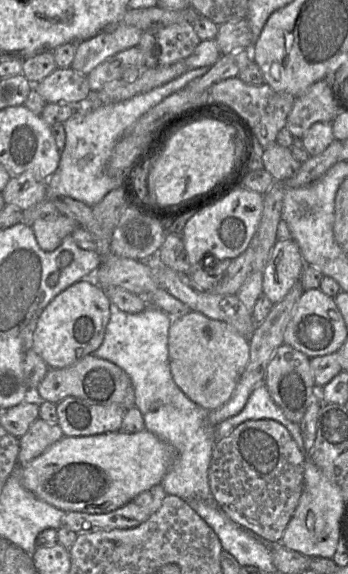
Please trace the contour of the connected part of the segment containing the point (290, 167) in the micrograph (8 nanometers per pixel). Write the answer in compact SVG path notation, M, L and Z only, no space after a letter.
M274 143L264 149L264 169L268 171L275 181L283 182L295 175L301 164L294 158L289 148Z

